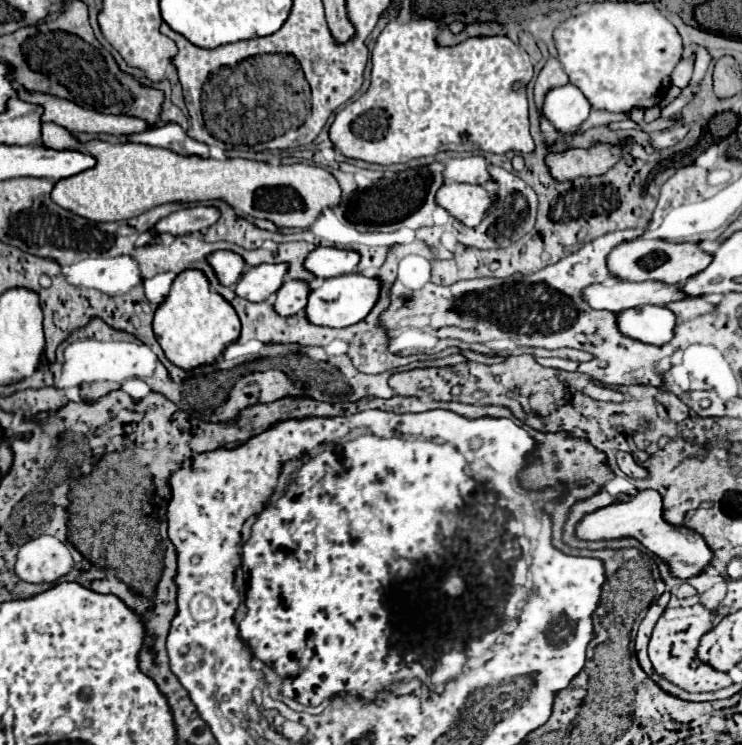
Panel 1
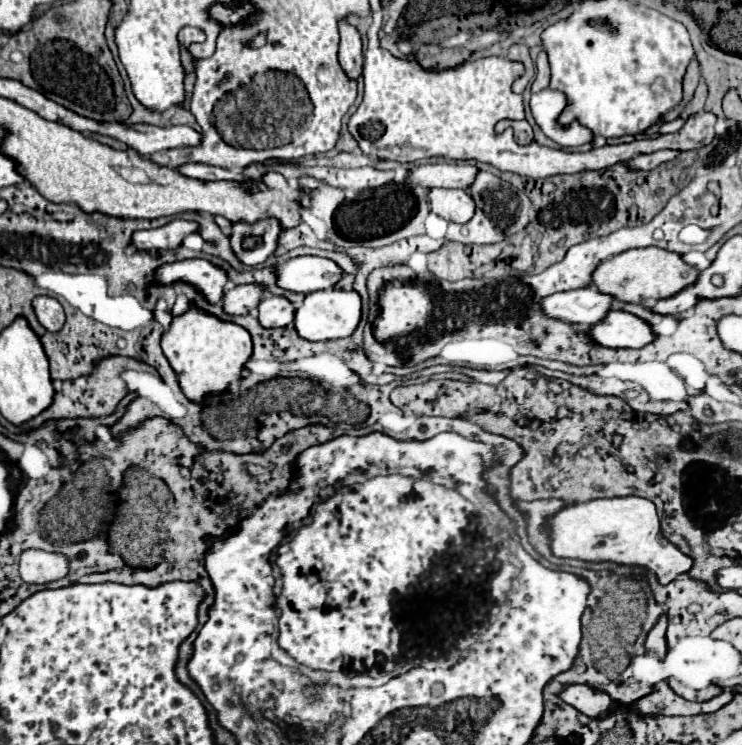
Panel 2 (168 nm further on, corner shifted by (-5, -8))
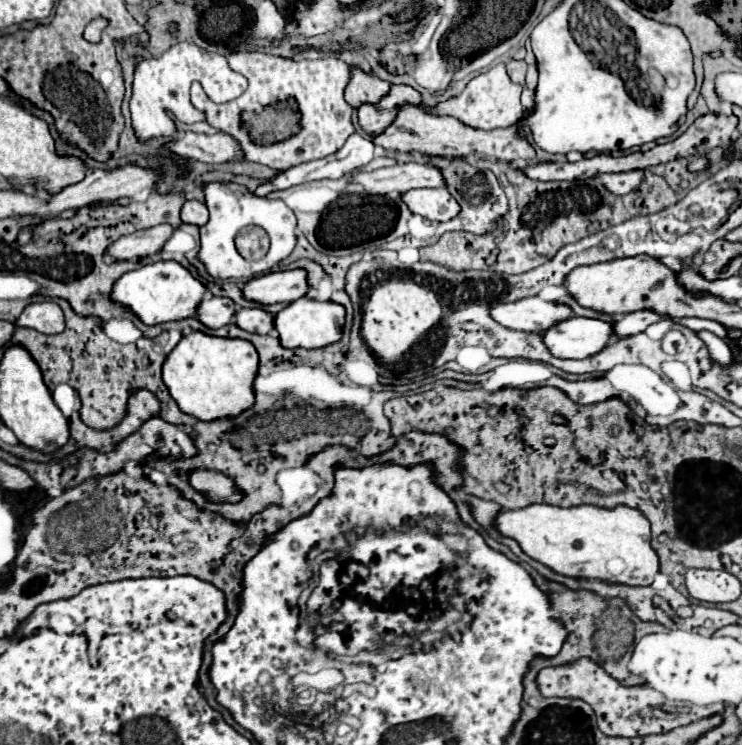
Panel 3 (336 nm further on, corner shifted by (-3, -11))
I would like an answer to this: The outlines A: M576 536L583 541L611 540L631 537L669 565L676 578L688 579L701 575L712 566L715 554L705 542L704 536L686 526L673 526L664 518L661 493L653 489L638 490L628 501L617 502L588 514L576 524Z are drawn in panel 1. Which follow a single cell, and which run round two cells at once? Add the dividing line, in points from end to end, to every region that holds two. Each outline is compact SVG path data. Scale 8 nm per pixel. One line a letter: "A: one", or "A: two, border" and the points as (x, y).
A: one

